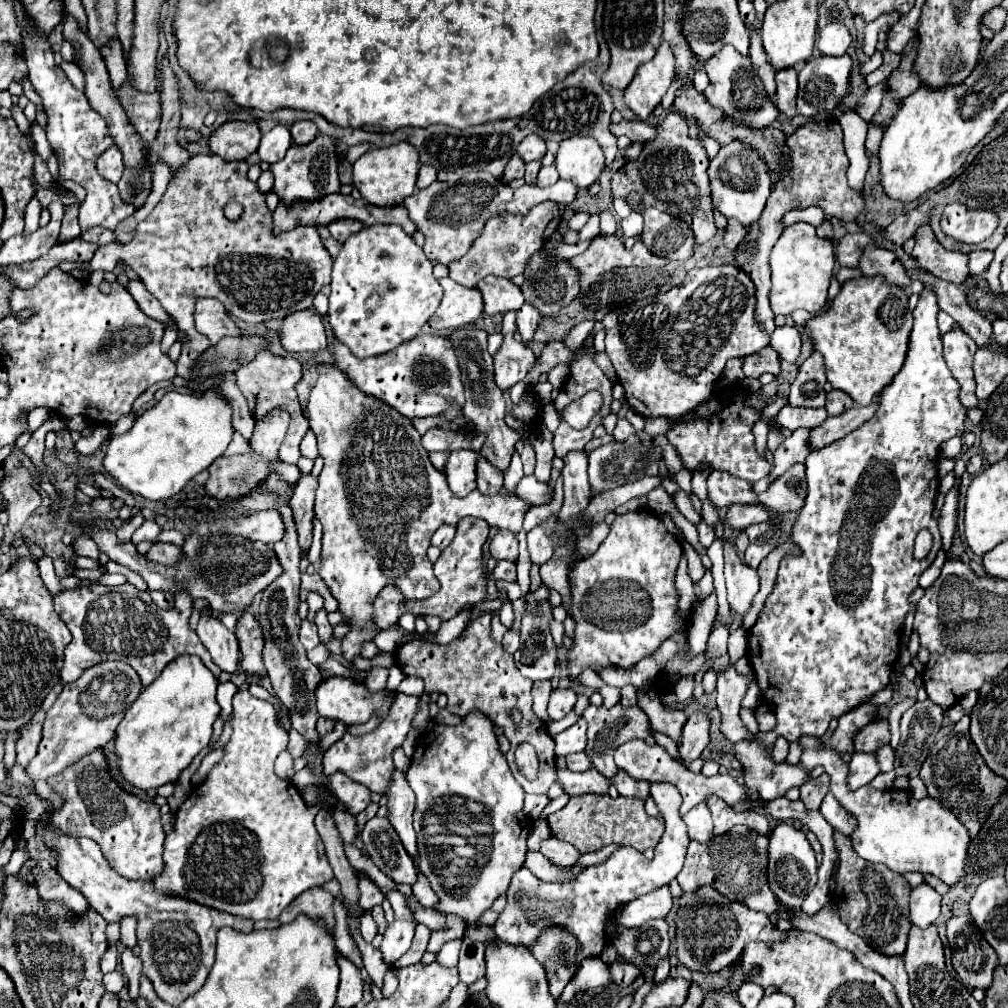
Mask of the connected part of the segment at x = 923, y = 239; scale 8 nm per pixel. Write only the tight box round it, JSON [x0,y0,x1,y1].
[912,224,968,284]

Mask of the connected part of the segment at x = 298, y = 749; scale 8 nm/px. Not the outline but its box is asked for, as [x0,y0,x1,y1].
[286,730,302,758]

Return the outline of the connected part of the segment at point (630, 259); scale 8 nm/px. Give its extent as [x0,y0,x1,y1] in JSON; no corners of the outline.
[568,234,664,292]

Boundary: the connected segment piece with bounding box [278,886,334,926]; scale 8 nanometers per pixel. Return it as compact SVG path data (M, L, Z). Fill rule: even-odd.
M314 886L306 892L302 892L298 898L294 898L294 902L290 902L290 906L286 906L286 910L282 910L282 914L278 916L278 922L288 924L298 914L308 914L308 916L322 916L322 918L326 918L326 922L330 922L330 926L334 926L332 900L334 898L330 892L326 892L322 886Z

